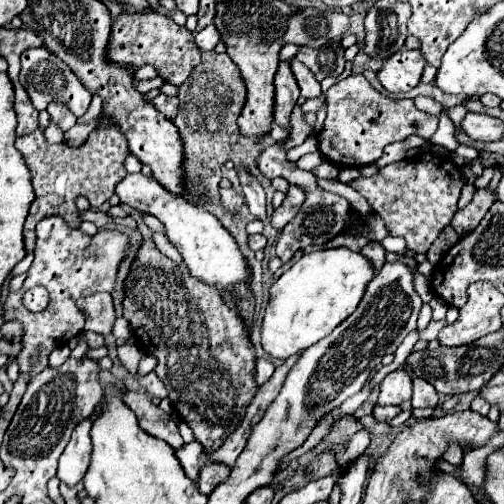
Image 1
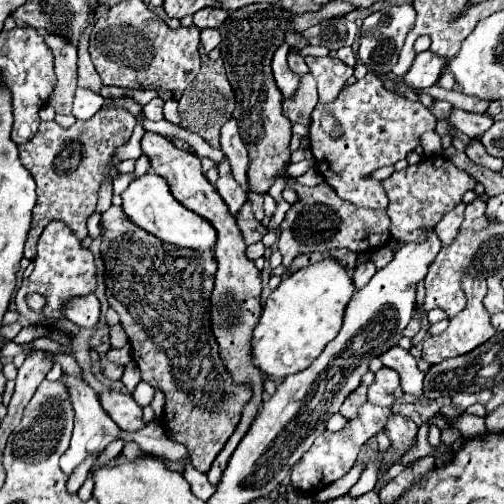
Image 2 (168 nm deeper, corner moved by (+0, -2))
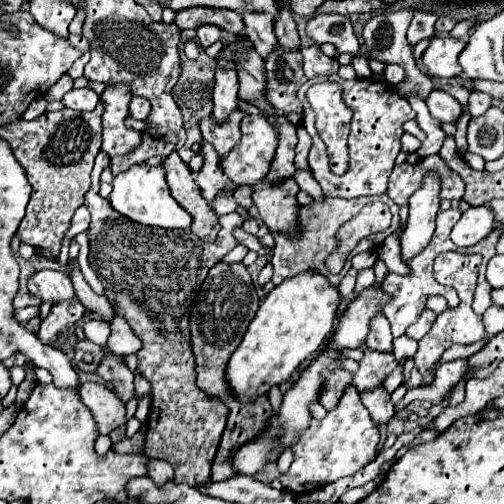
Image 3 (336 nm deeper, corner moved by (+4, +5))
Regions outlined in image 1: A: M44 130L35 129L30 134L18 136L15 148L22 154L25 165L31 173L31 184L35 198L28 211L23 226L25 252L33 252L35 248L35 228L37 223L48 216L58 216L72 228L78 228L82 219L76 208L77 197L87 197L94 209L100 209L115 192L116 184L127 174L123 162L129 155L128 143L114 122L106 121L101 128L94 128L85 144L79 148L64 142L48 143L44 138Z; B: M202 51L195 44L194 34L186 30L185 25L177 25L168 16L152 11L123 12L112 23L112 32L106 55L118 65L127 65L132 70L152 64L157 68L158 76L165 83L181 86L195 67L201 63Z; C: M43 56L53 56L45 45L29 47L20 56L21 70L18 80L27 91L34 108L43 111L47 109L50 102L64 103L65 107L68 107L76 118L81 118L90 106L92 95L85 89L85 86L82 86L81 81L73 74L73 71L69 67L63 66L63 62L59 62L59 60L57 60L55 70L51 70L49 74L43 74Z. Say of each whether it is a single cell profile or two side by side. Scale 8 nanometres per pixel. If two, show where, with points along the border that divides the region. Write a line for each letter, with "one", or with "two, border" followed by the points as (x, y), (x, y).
A: one
B: one
C: one

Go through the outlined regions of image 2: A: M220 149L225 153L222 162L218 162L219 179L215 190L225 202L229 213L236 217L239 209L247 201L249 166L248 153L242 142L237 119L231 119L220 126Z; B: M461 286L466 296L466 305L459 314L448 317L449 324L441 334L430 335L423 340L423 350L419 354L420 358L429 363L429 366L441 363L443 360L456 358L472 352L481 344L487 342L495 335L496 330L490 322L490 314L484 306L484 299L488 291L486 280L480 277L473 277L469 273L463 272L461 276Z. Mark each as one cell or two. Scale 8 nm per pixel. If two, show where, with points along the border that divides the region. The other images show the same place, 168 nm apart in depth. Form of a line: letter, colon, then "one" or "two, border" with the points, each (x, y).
A: two, border (225, 154), (233, 178), (246, 190)
B: one

